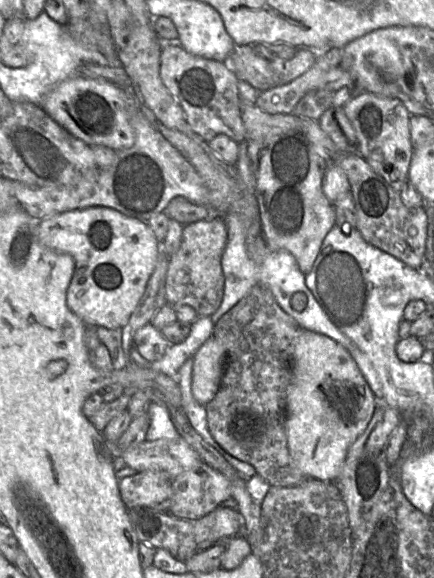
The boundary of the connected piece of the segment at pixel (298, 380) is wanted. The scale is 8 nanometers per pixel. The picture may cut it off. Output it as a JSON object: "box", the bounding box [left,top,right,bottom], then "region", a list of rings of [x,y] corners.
{"box":[286,329,379,482],"region":[[[301,329],[294,341],[291,366],[292,378],[286,397],[286,432],[292,462],[307,478],[335,482],[350,446],[366,428],[379,400],[349,351],[326,335]]]}

